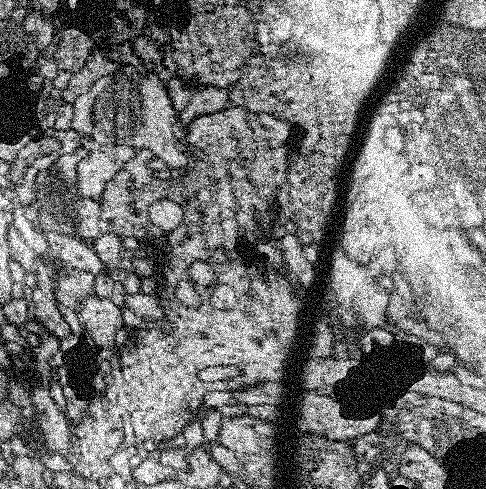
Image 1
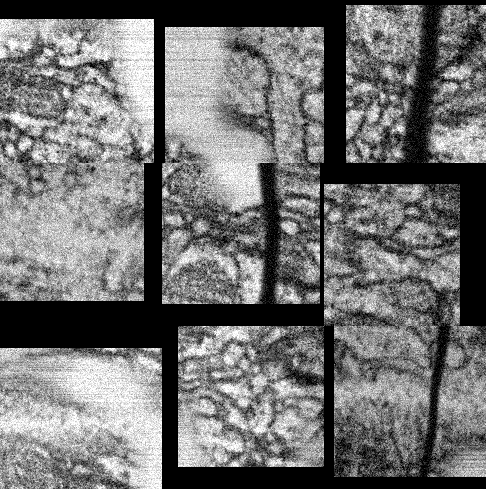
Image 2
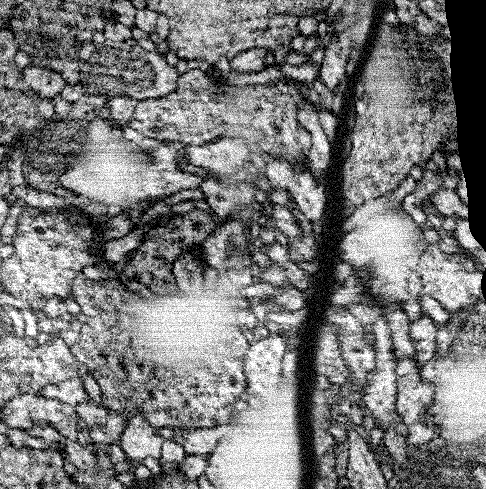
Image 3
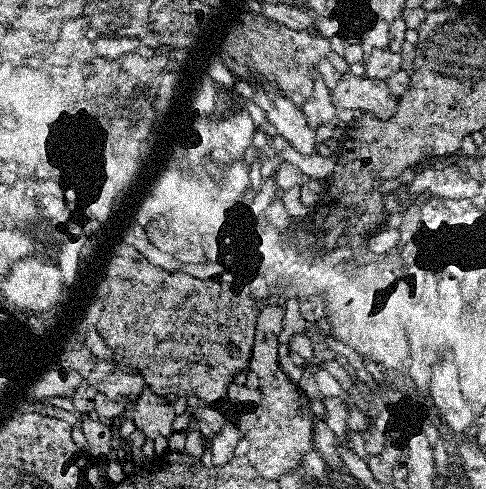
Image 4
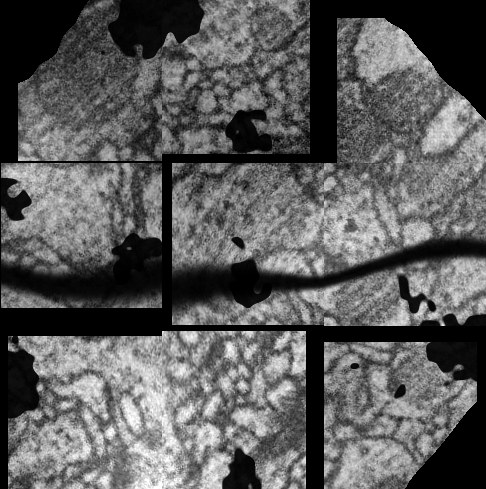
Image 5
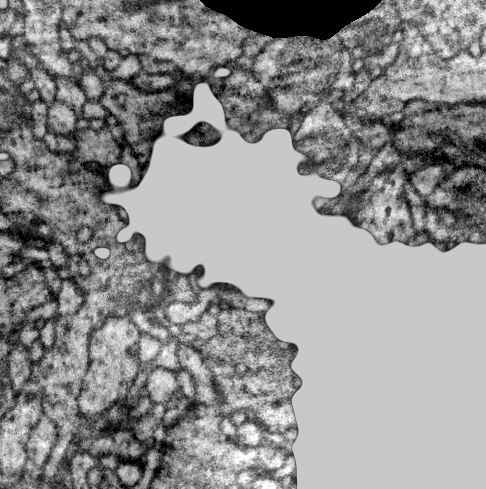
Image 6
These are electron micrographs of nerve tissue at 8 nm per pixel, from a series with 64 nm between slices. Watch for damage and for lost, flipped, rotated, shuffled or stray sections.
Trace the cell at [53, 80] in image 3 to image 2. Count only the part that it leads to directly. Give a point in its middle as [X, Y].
[416, 233]

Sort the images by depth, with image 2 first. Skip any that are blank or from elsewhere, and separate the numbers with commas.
2, 1, 5, 6, 4, 3

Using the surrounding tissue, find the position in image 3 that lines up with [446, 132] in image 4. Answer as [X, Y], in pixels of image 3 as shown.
[389, 168]

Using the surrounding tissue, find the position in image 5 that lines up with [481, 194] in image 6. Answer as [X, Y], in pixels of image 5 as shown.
[437, 185]

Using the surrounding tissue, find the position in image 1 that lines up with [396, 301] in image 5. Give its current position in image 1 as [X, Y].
[98, 96]

